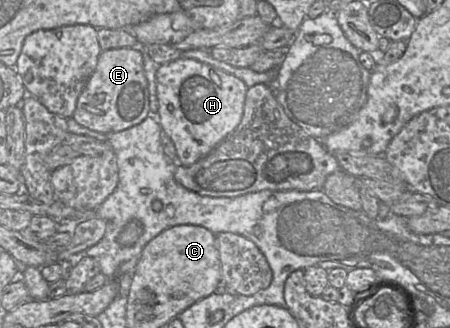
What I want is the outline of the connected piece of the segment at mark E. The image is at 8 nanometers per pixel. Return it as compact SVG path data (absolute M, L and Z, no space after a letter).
M139 45L102 51L95 70L78 97L72 118L90 130L110 134L133 127L148 115L148 82Z

